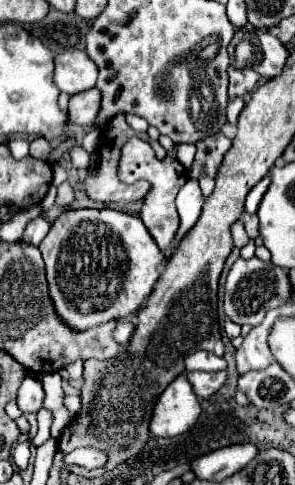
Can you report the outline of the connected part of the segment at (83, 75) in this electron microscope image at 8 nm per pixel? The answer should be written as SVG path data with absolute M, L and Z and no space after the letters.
M66 51L56 55L56 71L54 83L60 91L68 95L76 95L88 91L96 85L98 67L92 63L86 51Z

